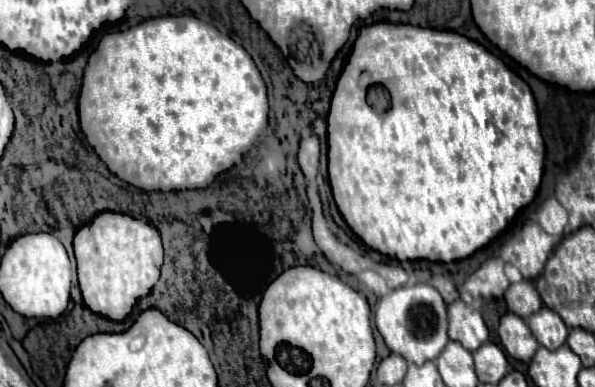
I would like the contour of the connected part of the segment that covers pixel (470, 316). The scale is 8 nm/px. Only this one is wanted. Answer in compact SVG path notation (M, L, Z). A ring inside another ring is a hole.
M458 298L448 304L448 336L474 352L488 340L488 328L482 314Z

